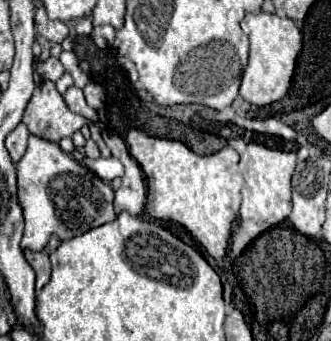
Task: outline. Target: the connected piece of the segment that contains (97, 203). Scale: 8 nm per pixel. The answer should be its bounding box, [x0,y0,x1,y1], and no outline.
[17,135,117,251]

